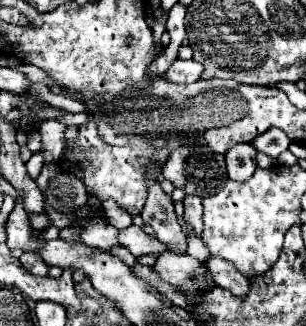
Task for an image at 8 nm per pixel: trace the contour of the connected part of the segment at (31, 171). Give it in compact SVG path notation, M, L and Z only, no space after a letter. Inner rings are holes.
M40 149L40 151L38 151L38 153L34 153L34 155L30 157L30 161L26 163L28 175L30 175L32 179L36 179L36 177L40 175L40 169L42 169L42 165L44 165L44 151Z

